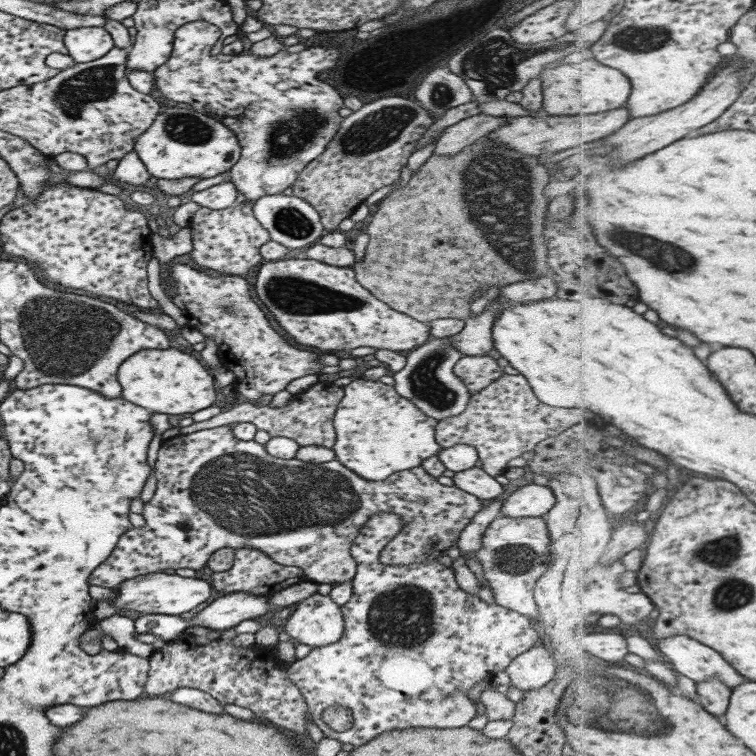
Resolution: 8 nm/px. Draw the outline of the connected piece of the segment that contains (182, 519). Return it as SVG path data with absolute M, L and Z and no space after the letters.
M231 425L164 440L152 458L152 471L157 487L152 499L144 503L142 516L146 523L138 528L132 526L120 537L110 556L90 573L89 586L114 589L137 576L164 573L166 568L200 570L212 553L226 547L259 550L282 566L300 568L305 580L333 585L355 577L357 562L350 547L372 515L390 511L402 517L402 530L381 550L379 560L387 565L409 565L439 561L438 557L446 554L452 543L458 544L462 529L484 507L480 498L456 485L439 483L438 478L429 476L421 466L395 473L380 482L370 481L351 472L336 459L310 463L296 458L274 458L258 440L237 439Z

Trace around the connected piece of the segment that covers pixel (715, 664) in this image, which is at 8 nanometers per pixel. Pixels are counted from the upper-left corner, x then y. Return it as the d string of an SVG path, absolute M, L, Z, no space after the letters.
M672 636L656 644L678 672L692 678L698 684L719 679L735 691L750 682L721 652L718 652L718 649L692 636Z

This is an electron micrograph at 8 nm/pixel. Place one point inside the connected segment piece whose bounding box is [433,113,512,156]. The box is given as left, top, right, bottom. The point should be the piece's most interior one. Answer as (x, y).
(454, 138)

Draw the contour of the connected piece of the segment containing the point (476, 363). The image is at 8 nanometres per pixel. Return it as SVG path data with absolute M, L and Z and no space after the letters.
M463 356L454 365L454 374L466 384L472 395L480 392L498 380L503 374L502 367L498 365L493 357L484 356Z

